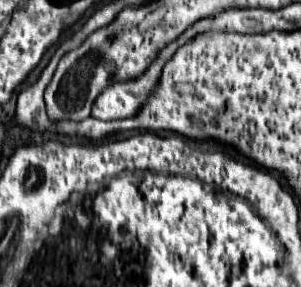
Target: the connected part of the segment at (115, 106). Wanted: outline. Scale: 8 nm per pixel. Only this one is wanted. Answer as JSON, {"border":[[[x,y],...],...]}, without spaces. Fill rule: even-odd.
{"border":[[[155,59],[141,77],[109,83],[95,99],[91,115],[99,119],[121,119],[125,115],[135,115],[143,99],[147,99],[147,91],[155,87],[155,79],[159,79],[161,69],[163,69],[163,63]],[[149,71],[155,71],[155,73],[149,73]]]}

